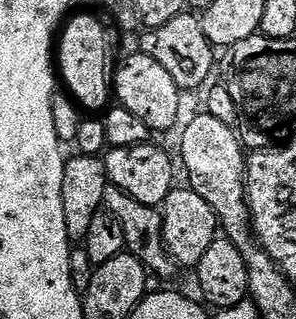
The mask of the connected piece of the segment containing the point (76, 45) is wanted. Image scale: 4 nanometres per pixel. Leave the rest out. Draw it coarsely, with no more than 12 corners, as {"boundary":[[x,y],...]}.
{"boundary":[[75,16],[58,36],[58,76],[81,109],[114,96],[103,19]]}

